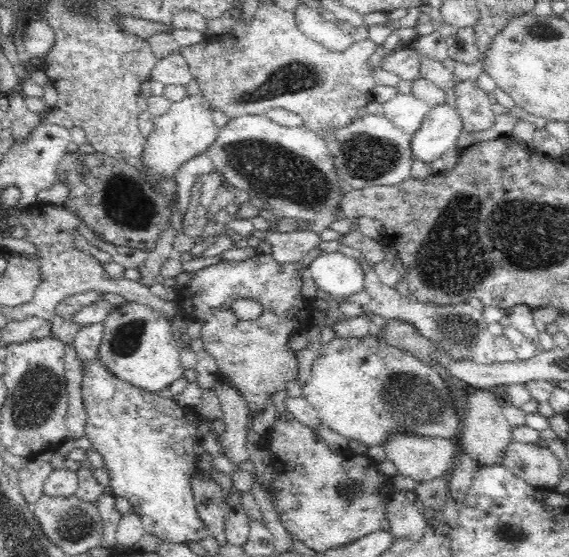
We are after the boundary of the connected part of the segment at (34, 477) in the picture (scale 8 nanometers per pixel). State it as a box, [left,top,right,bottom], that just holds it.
[18,459,52,507]

